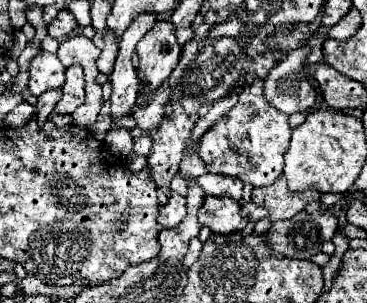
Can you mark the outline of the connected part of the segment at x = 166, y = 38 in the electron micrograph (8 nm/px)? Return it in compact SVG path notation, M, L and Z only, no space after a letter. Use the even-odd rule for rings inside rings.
M157 20L155 26L139 40L139 80L147 80L149 90L159 88L169 78L171 70L181 58L181 46L175 36L175 28L167 20Z

